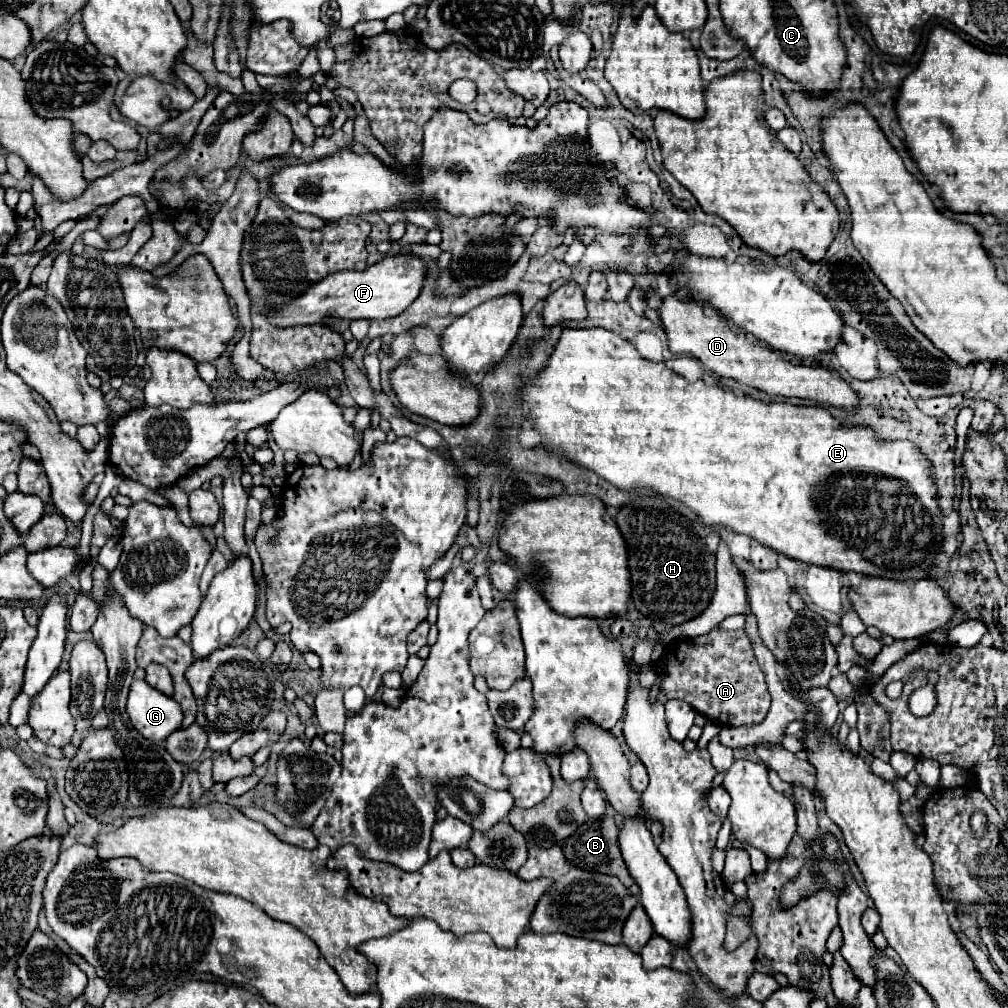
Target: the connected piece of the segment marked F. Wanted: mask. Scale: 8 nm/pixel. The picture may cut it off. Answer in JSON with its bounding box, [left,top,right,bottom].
[273,254,427,326]

